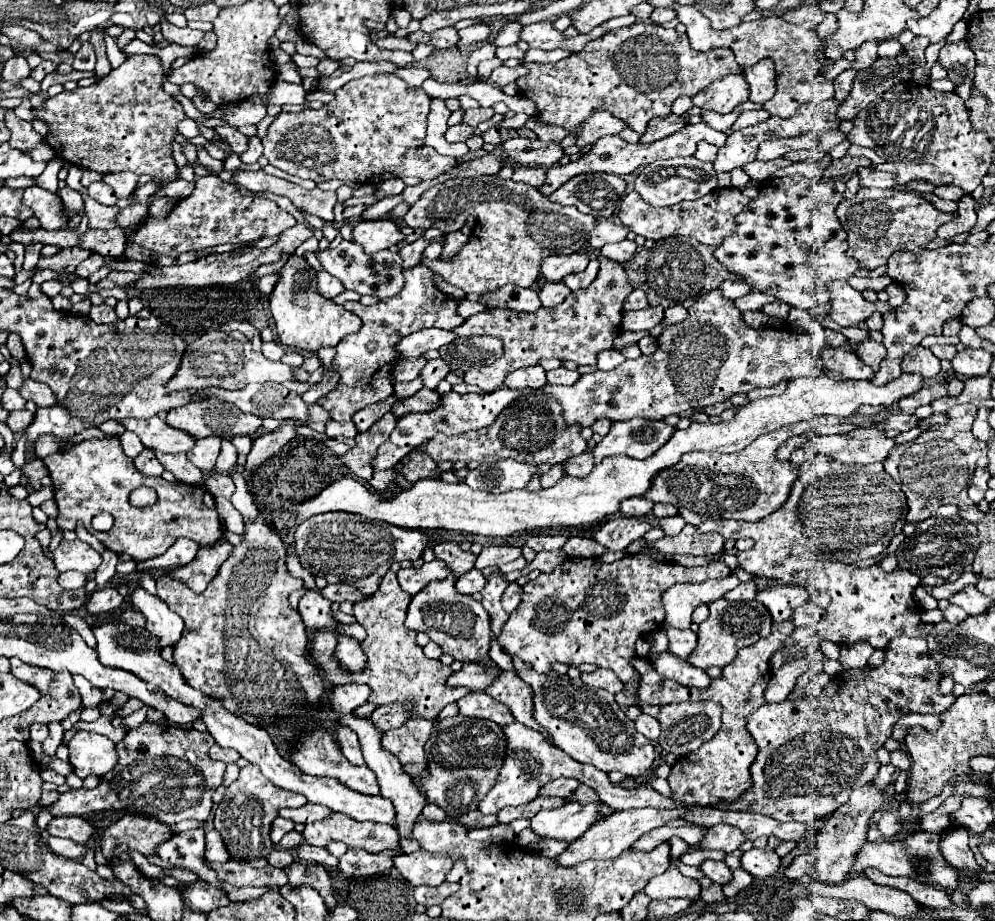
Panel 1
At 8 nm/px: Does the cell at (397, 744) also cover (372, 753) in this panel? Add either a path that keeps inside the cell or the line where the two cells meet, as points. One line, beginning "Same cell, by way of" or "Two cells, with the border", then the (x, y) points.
Two cells, with the border (382, 734), (381, 745), (386, 750), (389, 750), (389, 753), (397, 757), (405, 773), (410, 775), (412, 779)

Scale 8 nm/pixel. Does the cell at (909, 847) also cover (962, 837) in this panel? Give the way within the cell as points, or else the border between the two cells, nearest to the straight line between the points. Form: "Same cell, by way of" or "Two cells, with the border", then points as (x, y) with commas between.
Two cells, with the border (940, 834), (939, 845), (942, 856), (945, 857), (945, 859), (951, 865), (953, 865), (953, 867), (956, 867), (963, 874)

